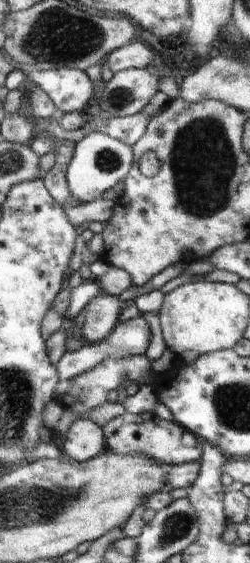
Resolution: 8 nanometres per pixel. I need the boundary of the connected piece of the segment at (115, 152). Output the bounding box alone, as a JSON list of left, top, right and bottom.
[66,132,134,204]

